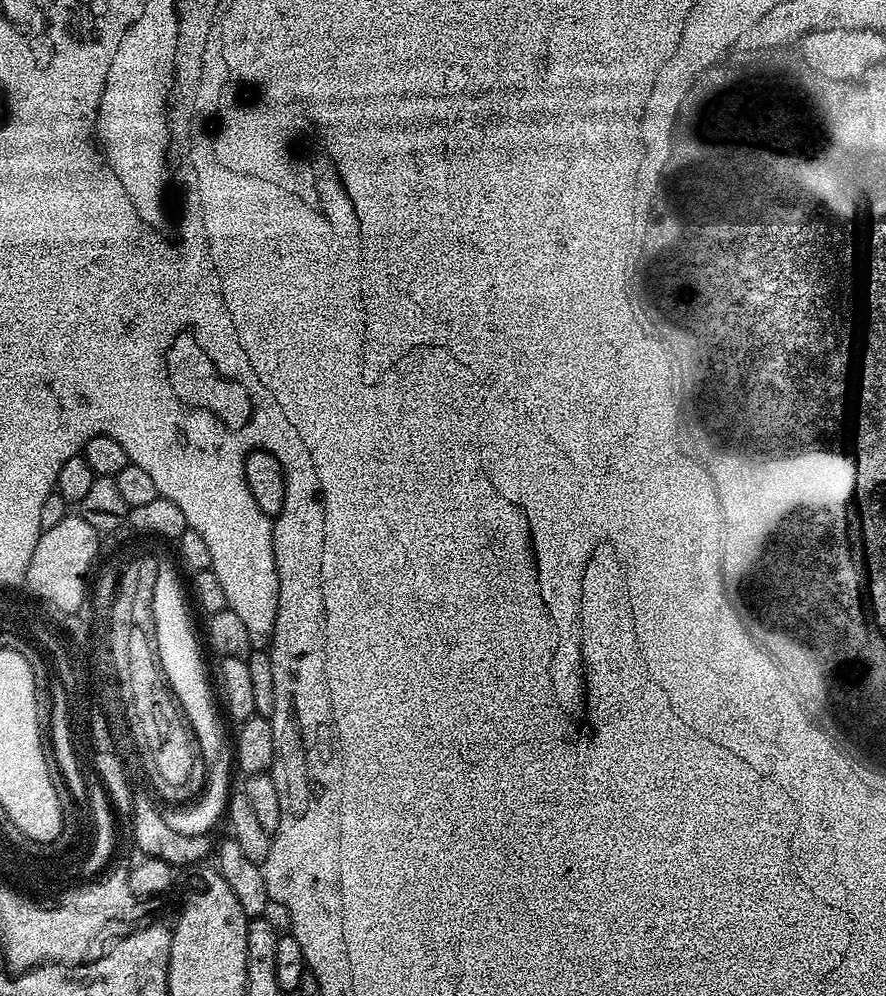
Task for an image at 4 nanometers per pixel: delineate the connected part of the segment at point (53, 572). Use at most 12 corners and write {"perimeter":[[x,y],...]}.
{"perimeter":[[78,514],[43,529],[32,584],[74,608],[101,537]]}

